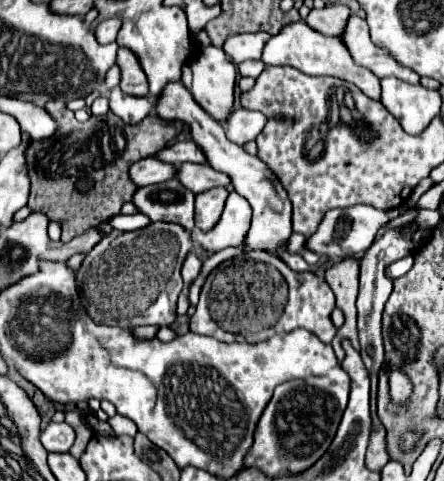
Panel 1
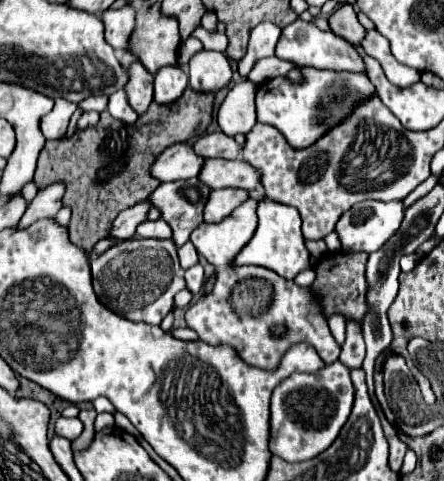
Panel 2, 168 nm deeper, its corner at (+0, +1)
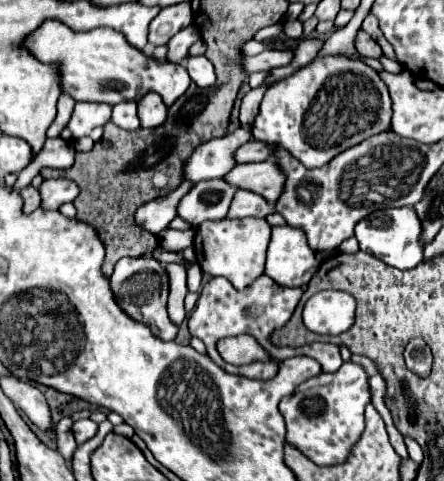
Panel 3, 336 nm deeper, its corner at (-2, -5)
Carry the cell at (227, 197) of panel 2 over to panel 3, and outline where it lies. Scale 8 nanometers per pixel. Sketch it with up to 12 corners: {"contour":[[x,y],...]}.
{"contour":[[240,189],[228,217],[262,217],[274,207],[262,195]]}

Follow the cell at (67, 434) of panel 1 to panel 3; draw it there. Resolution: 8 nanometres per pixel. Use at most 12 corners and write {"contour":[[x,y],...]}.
{"contour":[[92,419],[74,423],[76,443],[92,439],[98,431],[98,423]]}

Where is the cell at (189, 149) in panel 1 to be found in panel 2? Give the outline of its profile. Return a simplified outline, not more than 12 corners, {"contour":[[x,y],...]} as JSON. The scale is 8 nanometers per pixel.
{"contour":[[222,131],[198,137],[192,147],[204,159],[236,159],[240,145]]}

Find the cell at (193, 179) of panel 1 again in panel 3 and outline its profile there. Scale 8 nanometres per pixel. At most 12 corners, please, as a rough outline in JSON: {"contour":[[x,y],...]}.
{"contour":[[272,159],[238,165],[224,179],[260,193],[272,205],[282,195],[284,171]]}

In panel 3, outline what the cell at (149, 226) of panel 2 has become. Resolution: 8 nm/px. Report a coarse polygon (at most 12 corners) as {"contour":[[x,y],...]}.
{"contour":[[168,229],[160,237],[168,251],[184,251],[194,243],[194,231]]}

